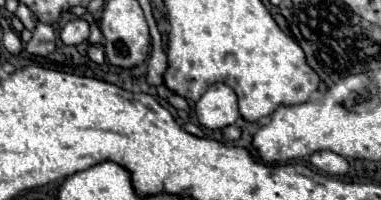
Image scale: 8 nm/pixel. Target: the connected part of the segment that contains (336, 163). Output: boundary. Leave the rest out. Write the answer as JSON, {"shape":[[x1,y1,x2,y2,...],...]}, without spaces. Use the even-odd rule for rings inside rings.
{"shape":[[327,150,325,152,315,152,311,156,311,164,315,168,319,168,321,172,331,174,331,176,341,176,341,174,347,174,347,170,349,170,349,164,343,156,335,154,335,152,327,152]]}

